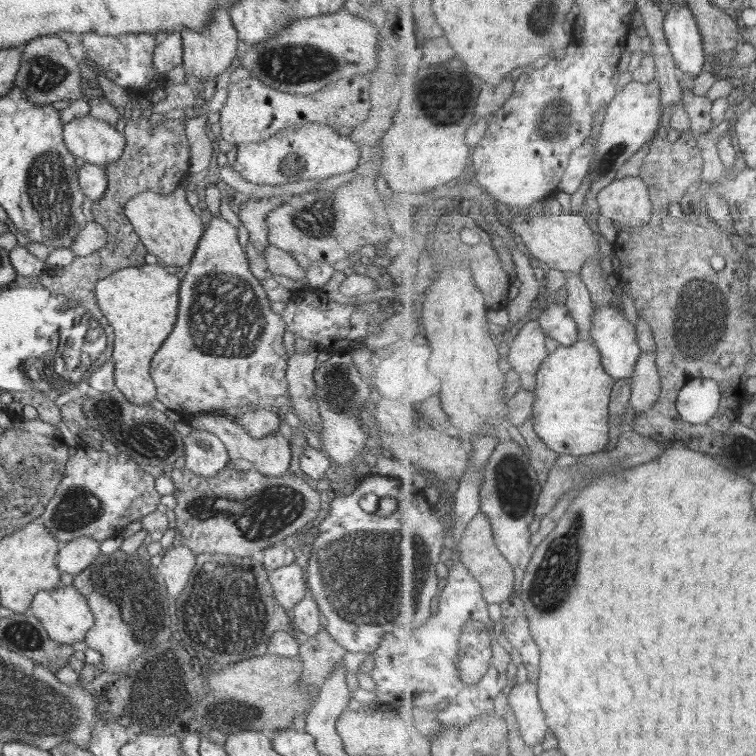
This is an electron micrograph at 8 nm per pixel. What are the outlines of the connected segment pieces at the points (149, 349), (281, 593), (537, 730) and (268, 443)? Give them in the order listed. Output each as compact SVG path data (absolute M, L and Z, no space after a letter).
M144 263L126 267L99 280L95 295L104 316L114 329L112 361L115 364L114 380L118 391L132 404L151 404L157 399L156 386L150 377L152 357L172 332L179 309L181 278L169 267Z
M296 562L269 571L268 580L274 596L288 612L308 592L304 569Z
M526 682L516 686L510 700L514 704L514 710L518 712L518 730L522 732L524 740L532 747L542 743L551 731L551 726L540 698L540 684Z
M217 414L197 417L191 422L191 426L196 430L204 430L215 434L224 444L230 461L235 459L246 459L252 462L253 468L267 477L281 477L288 474L288 468L291 461L291 446L289 441L279 432L266 435L262 438L250 436L248 431L234 420L227 416Z

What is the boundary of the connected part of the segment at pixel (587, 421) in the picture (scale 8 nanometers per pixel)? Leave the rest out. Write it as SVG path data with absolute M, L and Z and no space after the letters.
M580 339L573 345L560 345L540 369L535 410L537 431L548 445L560 454L582 457L604 451L612 442L610 434L611 404L618 380L608 372L604 364L604 355L594 341Z

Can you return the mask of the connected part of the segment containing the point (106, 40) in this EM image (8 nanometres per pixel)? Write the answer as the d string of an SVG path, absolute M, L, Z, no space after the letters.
M86 32L82 35L81 44L84 46L86 57L106 72L108 80L132 94L143 95L150 93L157 85L166 84L166 76L157 74L153 67L154 52L161 40L161 35L152 33L105 36Z

